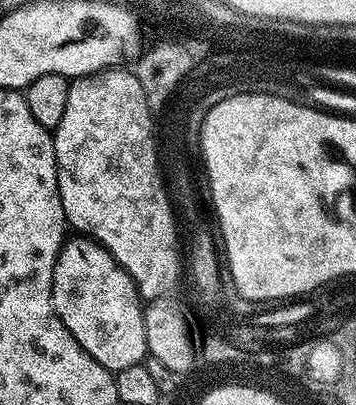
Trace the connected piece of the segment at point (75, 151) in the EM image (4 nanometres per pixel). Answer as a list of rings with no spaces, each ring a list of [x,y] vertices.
[[[114,66],[103,72],[92,72],[90,76],[76,77],[70,83],[63,118],[59,126],[52,129],[57,185],[66,225],[110,252],[137,284],[142,301],[148,302],[168,297],[174,291],[172,288],[181,276],[181,256],[177,253],[179,243],[169,229],[165,200],[161,200],[161,192],[157,192],[153,152],[149,152],[149,120],[145,120],[147,98],[134,73],[123,69]]]

